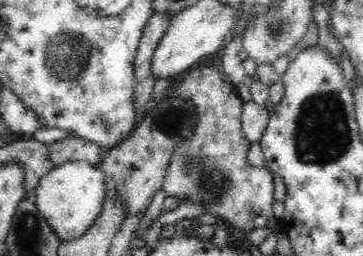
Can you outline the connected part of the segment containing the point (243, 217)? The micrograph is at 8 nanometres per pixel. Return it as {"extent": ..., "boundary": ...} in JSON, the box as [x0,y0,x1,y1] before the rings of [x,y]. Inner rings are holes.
{"extent":[163,63,274,235],"boundary":[[[204,63],[200,67],[185,72],[179,82],[168,96],[180,97],[190,101],[195,106],[195,125],[191,137],[180,143],[166,167],[163,178],[163,189],[167,196],[179,198],[179,202],[194,200],[205,208],[205,219],[213,221],[216,216],[223,218],[228,230],[234,230],[240,235],[246,235],[256,228],[266,226],[272,220],[272,204],[274,204],[273,173],[266,167],[252,166],[246,161],[250,141],[242,131],[242,106],[244,102],[237,93],[237,87],[227,79],[218,63]]]}

